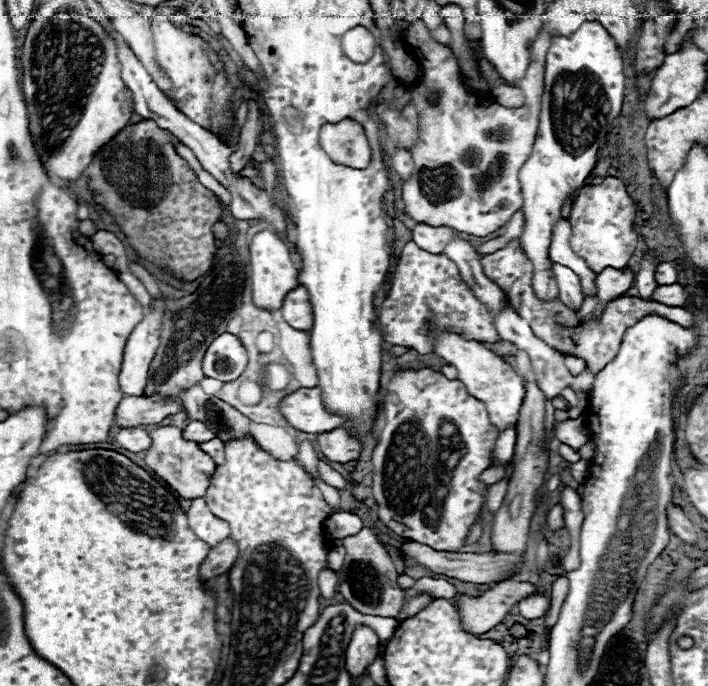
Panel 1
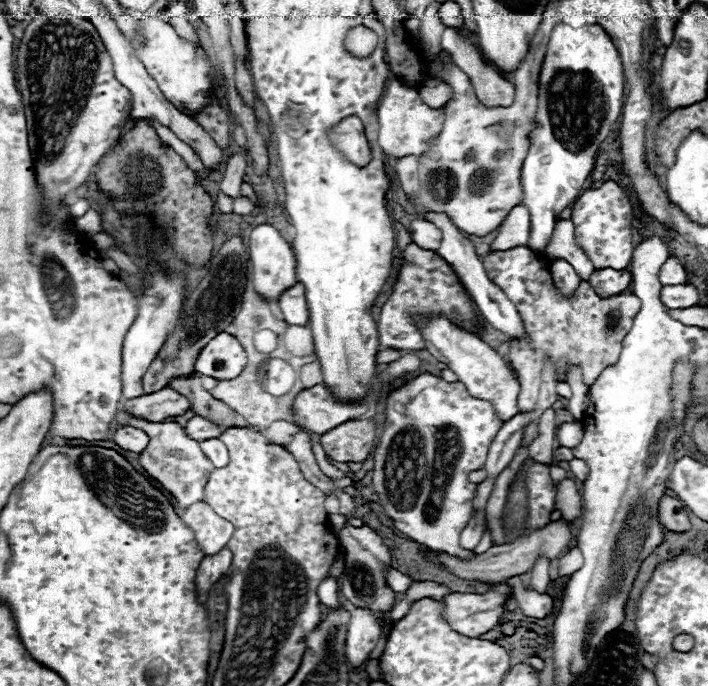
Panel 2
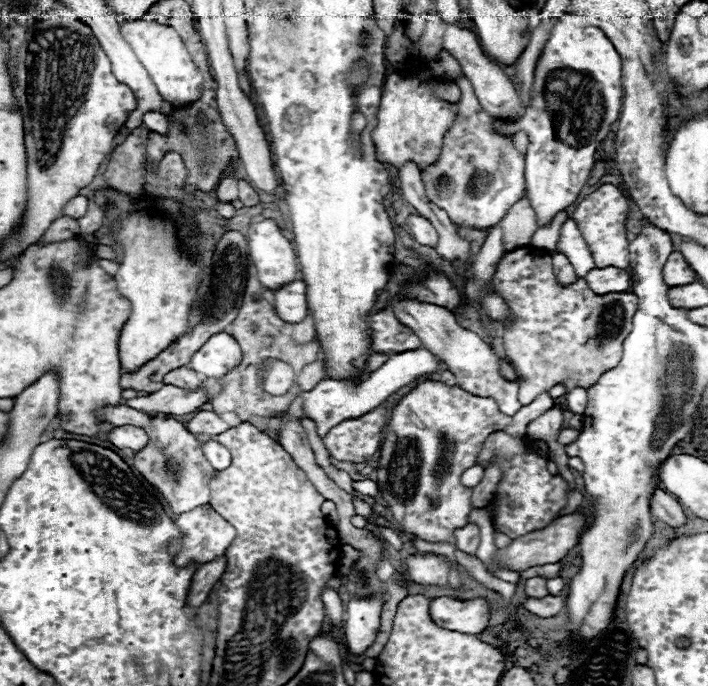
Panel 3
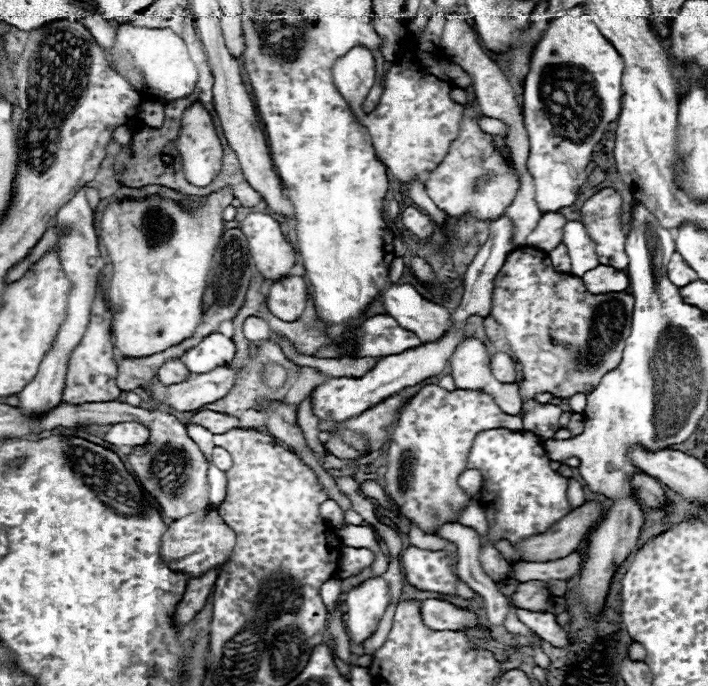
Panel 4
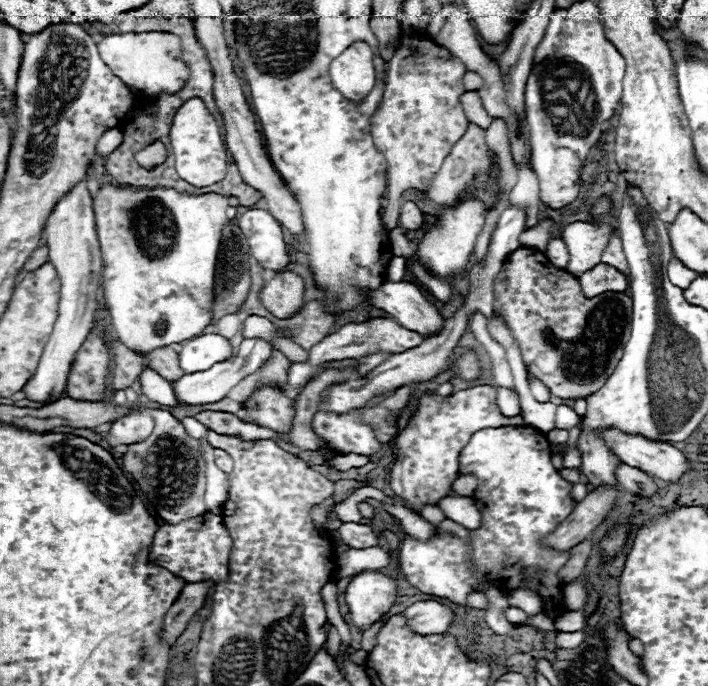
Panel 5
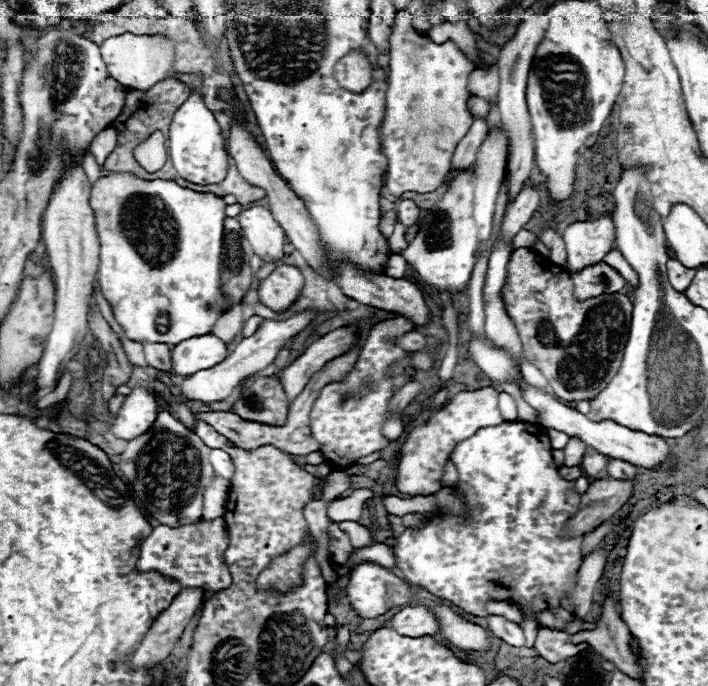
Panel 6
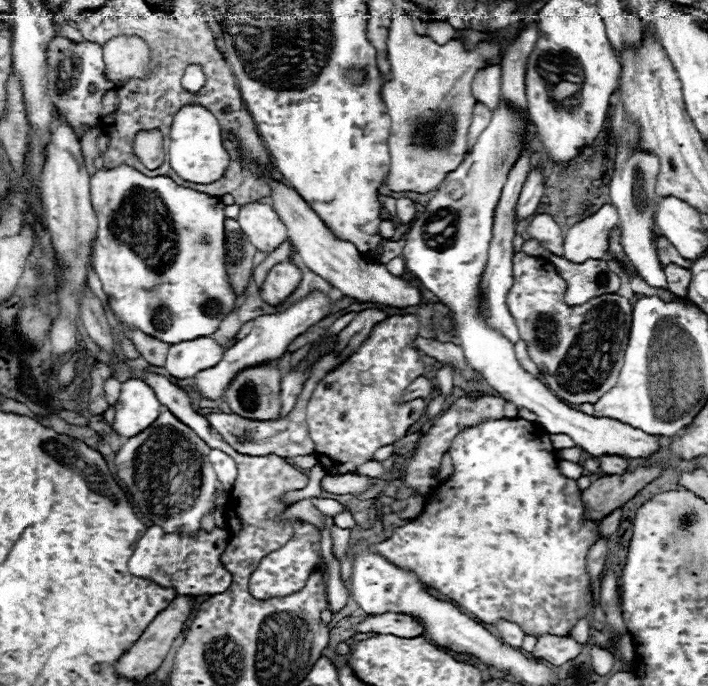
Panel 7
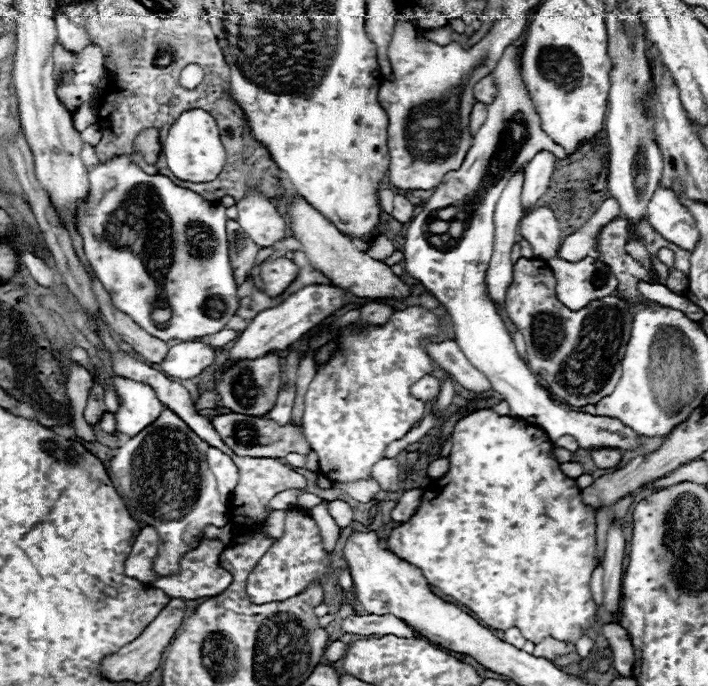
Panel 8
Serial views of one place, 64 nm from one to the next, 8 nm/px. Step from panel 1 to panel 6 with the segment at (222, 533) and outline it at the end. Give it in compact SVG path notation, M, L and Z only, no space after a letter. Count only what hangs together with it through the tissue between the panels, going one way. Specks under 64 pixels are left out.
M222 518L180 528L168 528L160 524L154 526L152 534L142 540L136 568L138 572L162 572L162 576L182 584L182 588L202 588L206 592L218 592L232 584L232 576L224 562L224 550L228 548L228 542L228 530Z

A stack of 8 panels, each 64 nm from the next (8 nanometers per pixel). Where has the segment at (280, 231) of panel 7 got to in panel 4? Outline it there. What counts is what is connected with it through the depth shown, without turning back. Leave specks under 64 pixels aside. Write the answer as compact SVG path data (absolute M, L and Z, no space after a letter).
M252 212L242 220L240 228L246 234L250 256L264 278L278 280L290 274L296 262L296 252L270 214Z

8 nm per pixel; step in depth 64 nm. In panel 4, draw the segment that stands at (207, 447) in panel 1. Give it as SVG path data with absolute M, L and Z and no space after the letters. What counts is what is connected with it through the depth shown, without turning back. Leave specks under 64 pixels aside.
M214 448L214 464L220 468L220 470L228 470L230 466L232 466L232 458L230 458L230 454L224 450L224 448Z

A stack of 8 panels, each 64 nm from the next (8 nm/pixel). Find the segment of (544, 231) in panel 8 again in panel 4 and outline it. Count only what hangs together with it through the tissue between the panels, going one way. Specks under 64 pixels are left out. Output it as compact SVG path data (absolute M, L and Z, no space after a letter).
M558 244L554 250L548 252L548 256L550 256L550 260L552 260L552 264L558 272L570 274L570 258L568 258L568 252L566 252L564 244Z

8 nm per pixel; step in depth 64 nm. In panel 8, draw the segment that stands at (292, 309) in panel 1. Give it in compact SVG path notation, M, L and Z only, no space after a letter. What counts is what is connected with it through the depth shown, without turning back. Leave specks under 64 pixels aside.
M288 258L264 260L262 264L254 266L254 270L264 280L264 292L270 296L282 294L298 274L298 266Z

